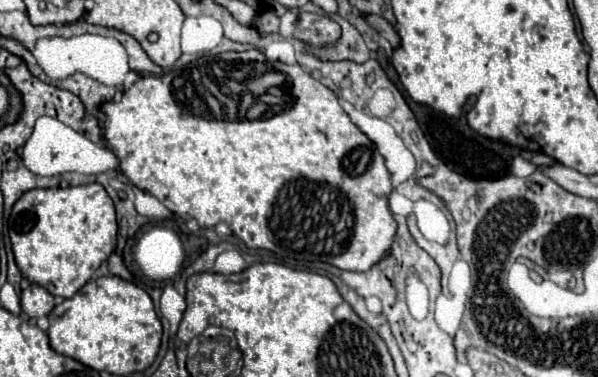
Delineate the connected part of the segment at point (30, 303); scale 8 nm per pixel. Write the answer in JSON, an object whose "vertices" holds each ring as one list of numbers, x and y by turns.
{"vertices":[[30,284,26,290,22,290,20,304,22,312,26,312,30,318,40,318,48,316,48,312,54,308,54,296,42,286]]}

